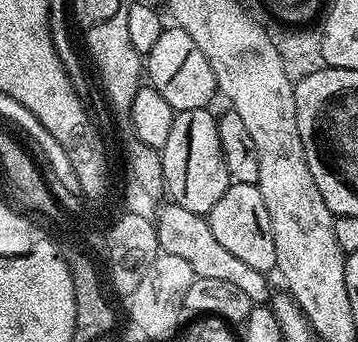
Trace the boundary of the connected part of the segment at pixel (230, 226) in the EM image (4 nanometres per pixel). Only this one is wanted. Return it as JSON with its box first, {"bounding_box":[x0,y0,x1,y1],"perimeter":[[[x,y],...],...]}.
{"bounding_box":[206,183,276,274],"perimeter":[[[229,183],[226,194],[214,202],[214,206],[206,213],[210,230],[214,230],[214,238],[218,238],[218,246],[230,250],[246,266],[254,266],[254,270],[268,274],[276,267],[276,251],[274,250],[274,234],[270,230],[270,210],[266,210],[266,202],[262,202],[259,187],[254,184]]]}

